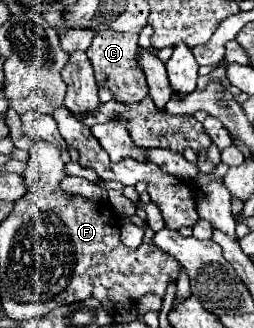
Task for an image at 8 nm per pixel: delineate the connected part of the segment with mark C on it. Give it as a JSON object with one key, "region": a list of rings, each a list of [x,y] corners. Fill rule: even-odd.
{"region":[[[98,31],[94,35],[92,45],[88,47],[88,57],[92,61],[94,67],[94,77],[98,87],[106,87],[110,89],[110,93],[114,95],[114,99],[118,103],[124,105],[132,105],[138,103],[142,97],[148,95],[148,85],[146,85],[146,77],[142,73],[142,69],[138,67],[134,55],[138,53],[140,45],[138,45],[138,35],[134,33],[118,33],[118,31]]]}

